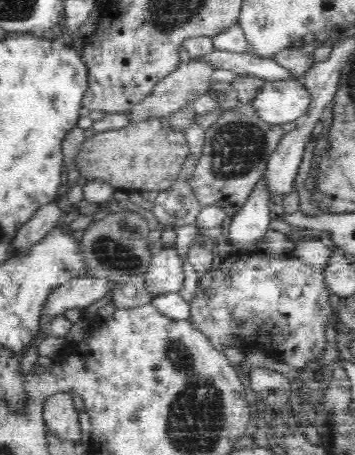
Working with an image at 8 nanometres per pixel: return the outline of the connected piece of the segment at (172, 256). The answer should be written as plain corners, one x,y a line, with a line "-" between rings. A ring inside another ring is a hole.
164,247
152,256
144,277
148,295
158,297
163,293
177,293
183,287
183,265
175,247

